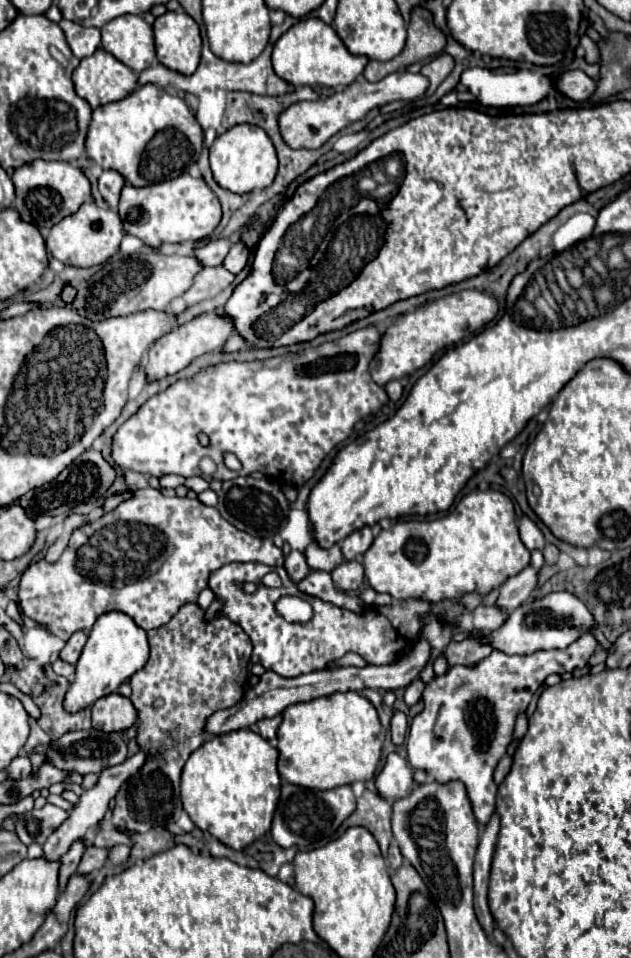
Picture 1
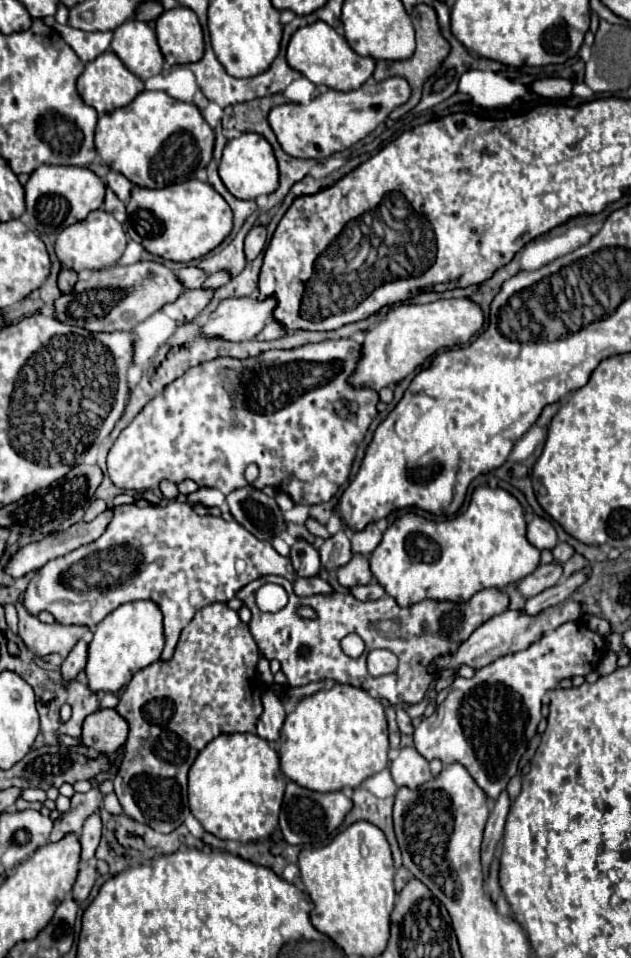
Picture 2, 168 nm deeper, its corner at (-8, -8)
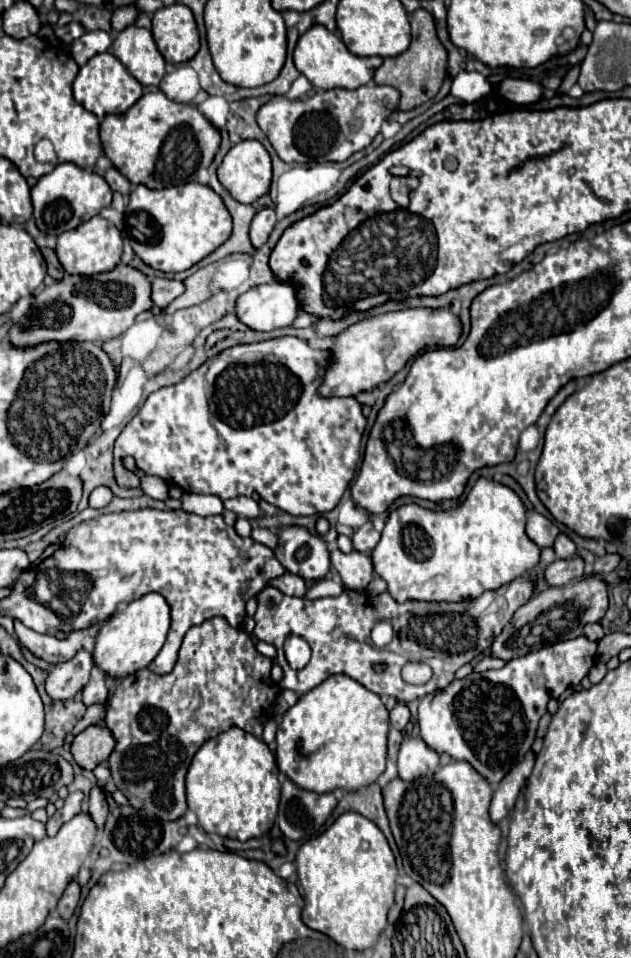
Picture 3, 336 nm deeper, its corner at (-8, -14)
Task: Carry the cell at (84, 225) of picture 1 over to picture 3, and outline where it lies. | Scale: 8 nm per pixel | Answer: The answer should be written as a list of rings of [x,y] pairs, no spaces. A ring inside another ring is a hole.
[[[96,215],[90,221],[82,223],[72,231],[64,231],[56,243],[56,255],[70,275],[96,275],[102,271],[110,271],[120,263],[122,257],[122,235],[120,231],[106,221],[104,217]]]

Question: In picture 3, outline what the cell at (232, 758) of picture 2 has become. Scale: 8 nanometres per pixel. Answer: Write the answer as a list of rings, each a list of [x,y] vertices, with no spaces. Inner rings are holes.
[[[232,727],[230,731],[224,731],[218,737],[208,739],[198,749],[198,753],[194,755],[192,765],[188,769],[188,775],[186,775],[186,793],[190,797],[188,809],[196,813],[198,825],[206,833],[216,833],[220,837],[230,837],[230,839],[238,839],[238,841],[248,841],[252,837],[268,835],[274,825],[274,819],[278,813],[278,803],[280,803],[280,783],[278,783],[276,759],[262,739],[242,731],[238,727]]]

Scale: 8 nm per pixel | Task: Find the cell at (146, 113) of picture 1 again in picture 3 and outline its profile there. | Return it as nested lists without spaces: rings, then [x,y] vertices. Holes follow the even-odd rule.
[[[162,91],[144,93],[126,113],[106,115],[100,125],[104,155],[134,185],[166,189],[192,179],[200,167],[208,167],[220,147],[218,129],[194,107],[170,101]]]

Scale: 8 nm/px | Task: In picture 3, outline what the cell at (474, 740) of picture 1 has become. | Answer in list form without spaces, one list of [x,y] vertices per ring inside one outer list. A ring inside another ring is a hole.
[[[580,635],[570,641],[560,641],[542,647],[540,651],[524,655],[522,659],[512,659],[502,669],[470,673],[464,679],[456,679],[446,689],[438,691],[432,701],[430,697],[422,699],[418,713],[420,737],[436,753],[448,753],[454,761],[468,761],[490,785],[498,785],[510,773],[510,769],[516,767],[530,751],[536,739],[538,719],[546,713],[548,701],[558,699],[568,687],[578,685],[588,675],[590,667],[596,663],[596,657],[598,643]]]

